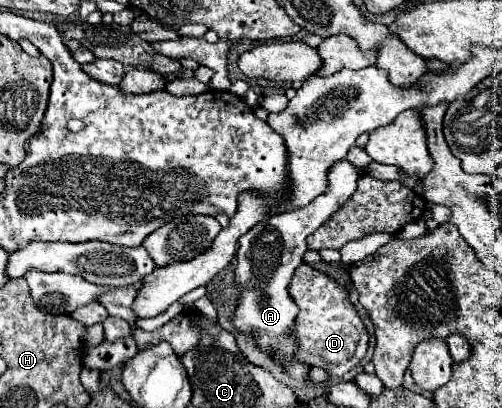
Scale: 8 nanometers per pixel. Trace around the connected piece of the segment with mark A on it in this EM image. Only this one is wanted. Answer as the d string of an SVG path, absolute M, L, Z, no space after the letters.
M347 159L333 163L327 173L327 189L323 195L319 195L315 201L311 201L303 209L273 215L257 223L239 239L239 251L237 251L239 263L235 269L235 281L241 289L241 295L239 295L237 311L233 317L233 325L239 331L245 331L251 339L255 339L257 347L263 353L269 353L269 349L273 349L275 353L281 353L287 359L287 365L283 367L283 371L301 383L307 383L309 367L297 361L295 363L291 361L291 355L295 353L295 339L291 335L291 327L297 317L297 305L287 295L287 285L297 265L303 263L303 255L307 251L305 239L313 231L317 231L321 223L325 223L355 193L359 175L361 171L355 165L351 165Z

